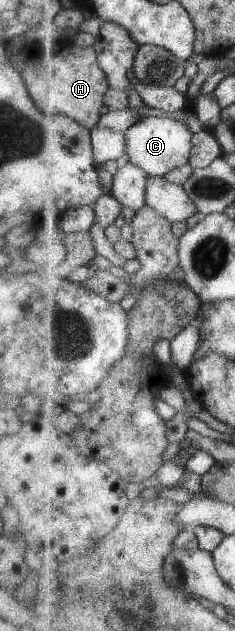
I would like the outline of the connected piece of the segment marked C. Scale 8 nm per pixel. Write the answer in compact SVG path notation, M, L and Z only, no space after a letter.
M168 117L139 118L125 133L127 140L126 160L154 177L166 176L168 173L190 163L196 135L182 121L168 119Z

